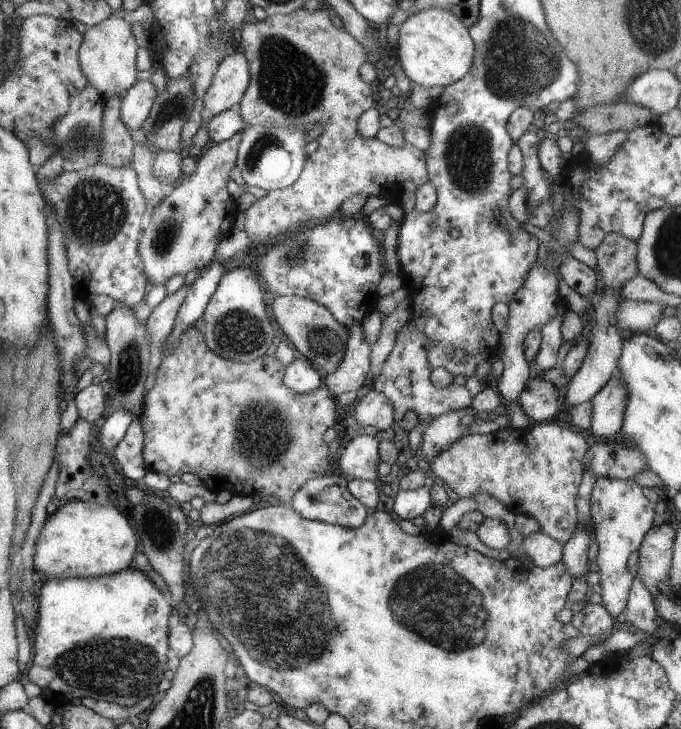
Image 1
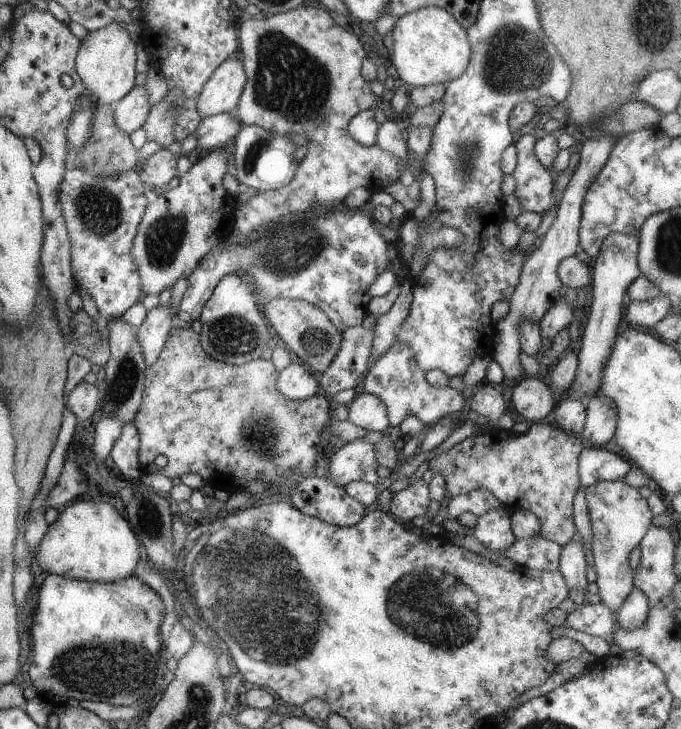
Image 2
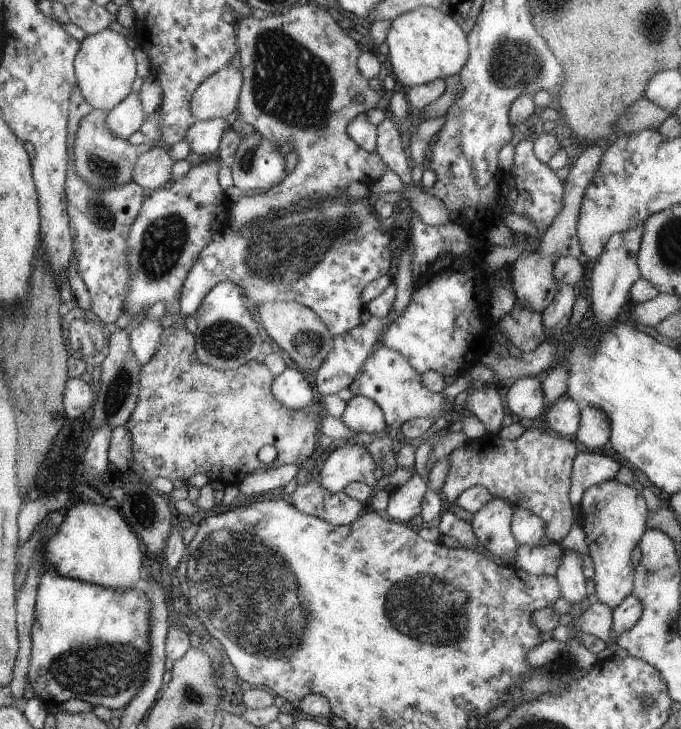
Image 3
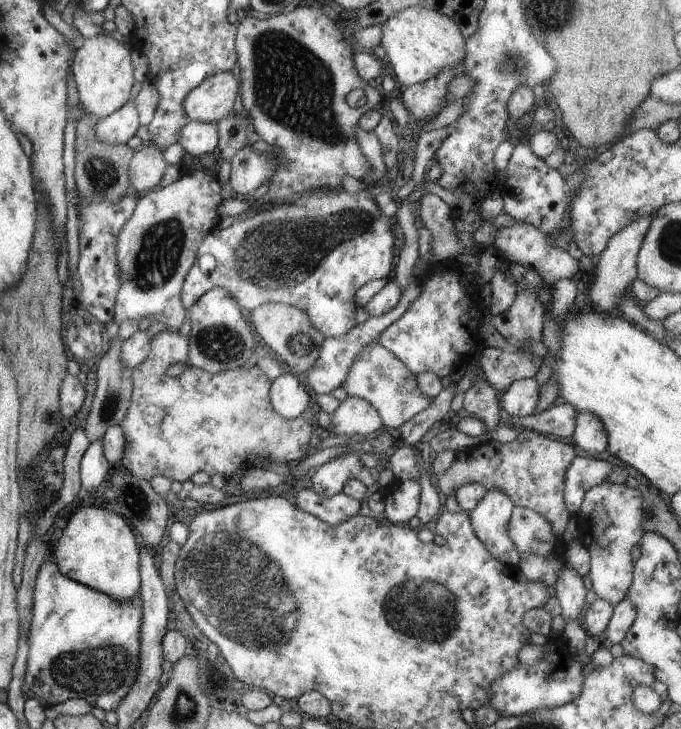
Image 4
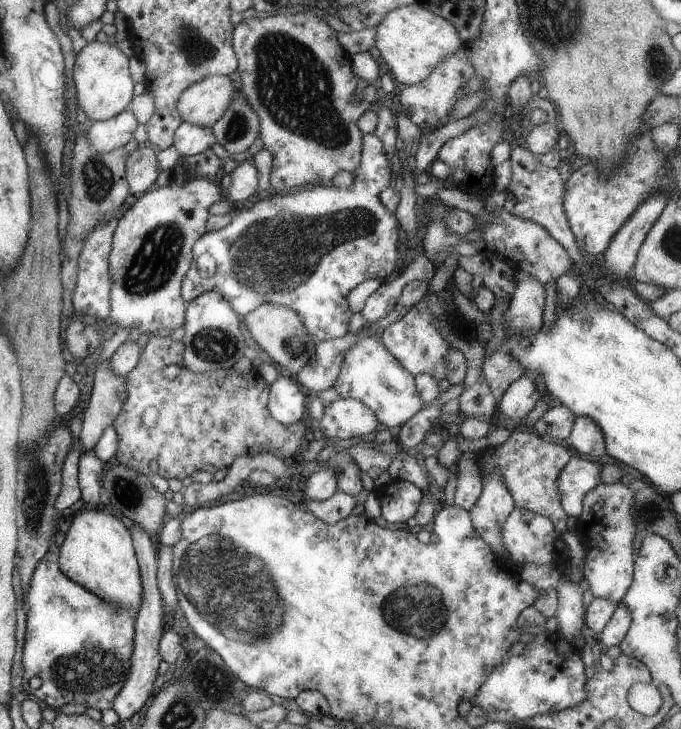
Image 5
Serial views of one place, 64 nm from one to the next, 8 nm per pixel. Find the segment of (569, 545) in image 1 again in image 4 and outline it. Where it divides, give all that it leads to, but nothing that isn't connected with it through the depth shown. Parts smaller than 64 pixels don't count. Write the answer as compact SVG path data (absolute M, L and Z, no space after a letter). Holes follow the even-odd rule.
M565 563L558 570L555 582L552 584L554 596L557 597L561 607L560 615L566 621L573 617L581 619L585 607L583 597L587 594L581 577Z

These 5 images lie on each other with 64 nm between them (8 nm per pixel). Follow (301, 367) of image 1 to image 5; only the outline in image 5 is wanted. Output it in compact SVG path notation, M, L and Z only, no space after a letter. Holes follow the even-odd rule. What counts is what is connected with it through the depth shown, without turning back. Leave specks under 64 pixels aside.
M281 374L268 386L266 407L279 424L288 425L301 419L307 399L307 394L292 376Z

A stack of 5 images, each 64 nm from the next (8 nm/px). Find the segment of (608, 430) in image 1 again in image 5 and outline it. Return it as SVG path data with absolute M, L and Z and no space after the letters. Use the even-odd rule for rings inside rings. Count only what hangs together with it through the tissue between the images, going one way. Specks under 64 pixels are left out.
M581 415L575 416L565 444L577 454L585 454L591 458L605 453L601 430L590 418Z

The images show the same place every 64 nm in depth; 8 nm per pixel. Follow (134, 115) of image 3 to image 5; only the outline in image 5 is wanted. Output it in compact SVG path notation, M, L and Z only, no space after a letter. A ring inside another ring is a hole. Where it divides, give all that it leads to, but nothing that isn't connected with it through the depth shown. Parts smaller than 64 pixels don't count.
M125 108L111 118L89 122L85 136L98 153L104 153L123 147L132 137L137 125L138 122L132 110Z

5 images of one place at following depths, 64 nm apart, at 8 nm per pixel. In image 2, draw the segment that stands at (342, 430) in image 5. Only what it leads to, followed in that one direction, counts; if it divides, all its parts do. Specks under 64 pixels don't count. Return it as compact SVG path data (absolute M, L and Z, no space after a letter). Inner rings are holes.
M358 392L347 407L347 422L361 429L383 432L388 427L387 414L383 402L373 396Z

